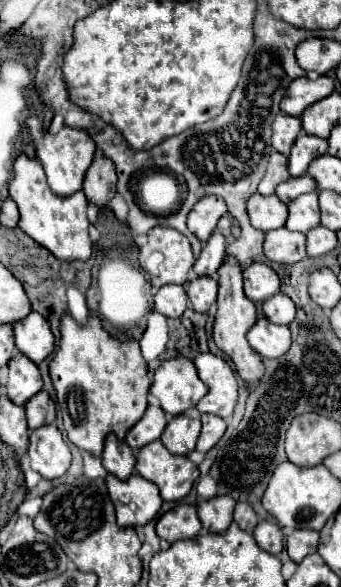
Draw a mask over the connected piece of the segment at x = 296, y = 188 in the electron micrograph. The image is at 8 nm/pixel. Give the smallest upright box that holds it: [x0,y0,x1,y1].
[276,174,318,204]

